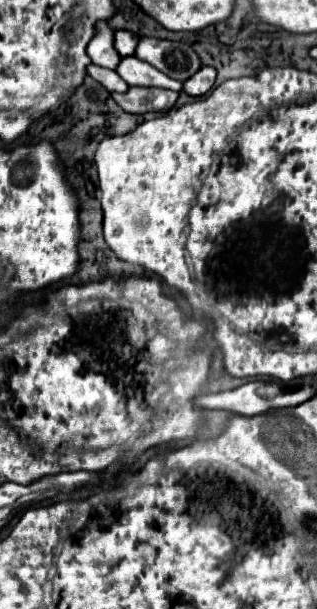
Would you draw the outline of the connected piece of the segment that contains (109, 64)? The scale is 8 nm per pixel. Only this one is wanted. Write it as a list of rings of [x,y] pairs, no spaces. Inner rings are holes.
[[[97,22],[95,36],[87,44],[87,56],[93,64],[103,68],[115,68],[117,60],[121,60],[113,48],[113,30],[107,26],[107,22]]]

